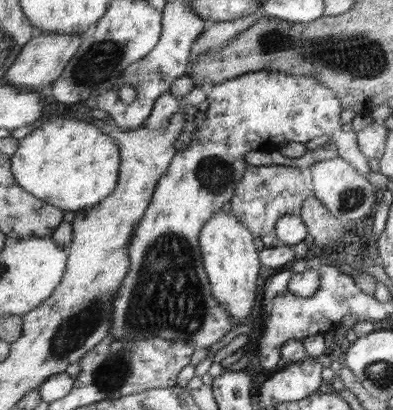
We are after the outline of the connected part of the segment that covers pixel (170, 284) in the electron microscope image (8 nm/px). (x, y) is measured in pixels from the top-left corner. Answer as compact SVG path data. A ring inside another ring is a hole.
M262 71L257 73L250 73L218 85L213 85L210 93L206 97L209 106L206 110L206 118L204 122L198 123L191 135L191 142L189 147L185 149L178 150L176 156L172 163L170 164L169 170L165 177L160 179L158 182L157 189L152 197L150 207L146 210L144 219L141 223L138 223L136 233L130 243L130 265L131 269L128 279L122 285L121 291L119 291L118 298L114 303L114 314L110 337L114 337L117 341L125 341L126 339L151 339L151 337L162 337L164 339L172 339L173 341L179 341L180 339L192 339L193 343L201 348L206 348L206 345L214 345L218 343L228 332L234 328L233 318L226 312L226 309L214 298L213 290L211 288L211 282L209 281L209 276L205 271L205 263L203 261L202 250L200 247L199 238L202 233L202 229L206 226L209 219L214 217L218 212L222 211L222 207L226 203L230 202L236 193L236 187L238 183L242 181L242 177L245 175L246 169L248 169L248 163L246 163L246 153L250 151L264 151L269 152L273 149L277 149L281 145L286 145L290 141L295 141L298 143L308 143L316 137L328 136L332 141L334 141L340 148L341 157L349 161L362 176L366 175L370 170L370 163L368 157L364 155L364 152L360 149L360 144L357 139L357 132L354 130L342 131L342 121L340 121L340 115L344 109L341 99L330 89L330 87L322 84L318 78L312 78L307 76L294 76L281 72L270 72Z

